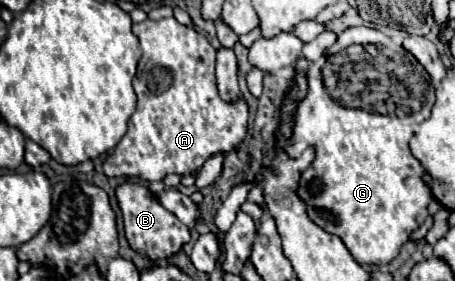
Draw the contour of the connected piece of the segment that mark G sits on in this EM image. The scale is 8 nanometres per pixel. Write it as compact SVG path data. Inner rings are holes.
M351 28L339 36L335 46L325 50L323 66L309 66L307 80L309 92L297 108L293 140L285 142L289 156L299 156L307 146L317 148L311 168L301 174L299 196L309 206L309 218L325 232L339 236L359 264L389 264L409 240L411 232L425 222L427 206L433 200L431 178L409 150L409 138L415 126L429 118L435 104L431 78L409 52L403 48L397 50L387 36L371 28ZM397 88L405 88L409 94L397 96Z

